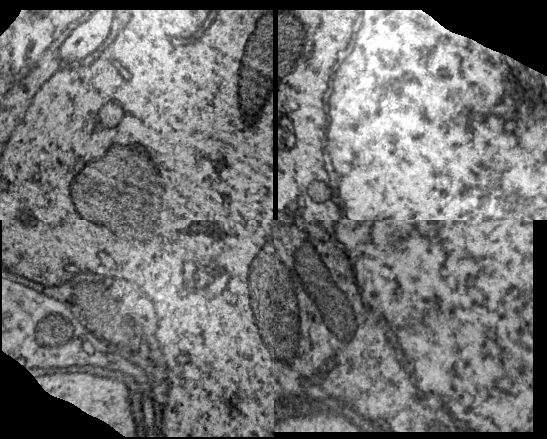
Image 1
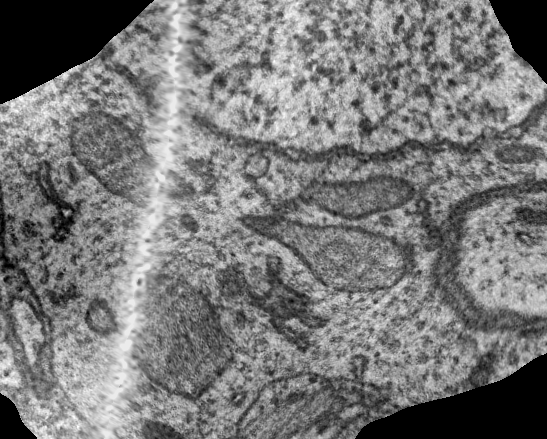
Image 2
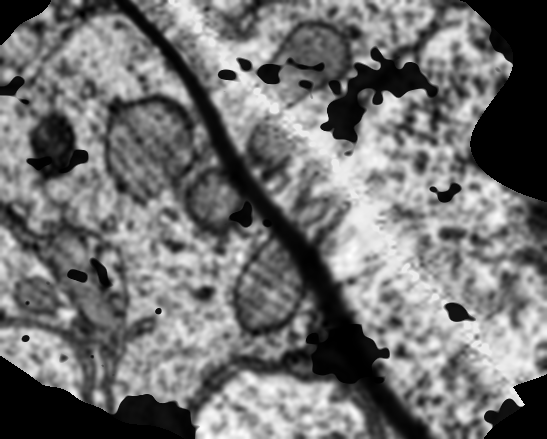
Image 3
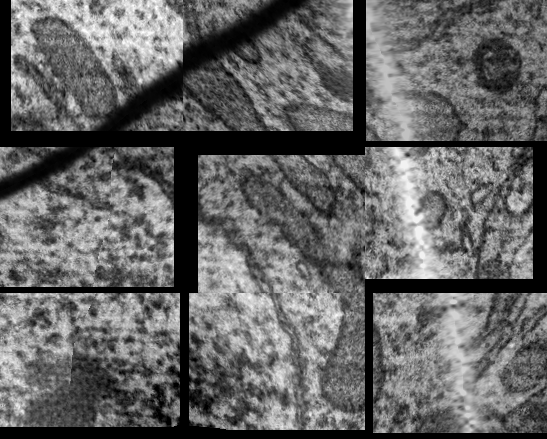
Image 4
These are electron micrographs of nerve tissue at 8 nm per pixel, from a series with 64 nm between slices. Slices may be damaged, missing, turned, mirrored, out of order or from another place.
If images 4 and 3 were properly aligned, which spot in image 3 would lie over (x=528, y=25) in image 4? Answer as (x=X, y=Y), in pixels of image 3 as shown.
(x=4, y=158)

